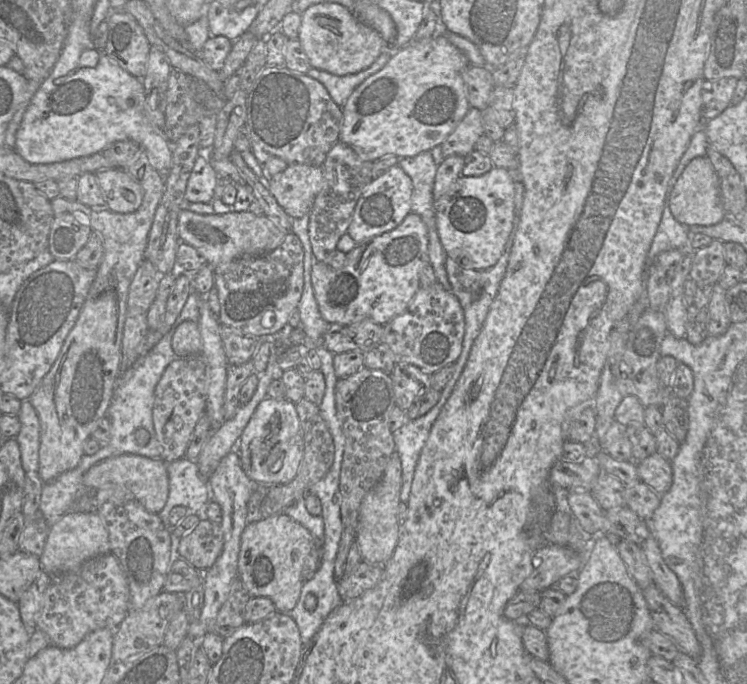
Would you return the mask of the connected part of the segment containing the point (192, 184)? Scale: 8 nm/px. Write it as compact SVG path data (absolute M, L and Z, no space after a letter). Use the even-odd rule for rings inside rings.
M199 146L199 156L188 178L184 195L187 202L212 204L219 177L210 164L211 149L201 149Z

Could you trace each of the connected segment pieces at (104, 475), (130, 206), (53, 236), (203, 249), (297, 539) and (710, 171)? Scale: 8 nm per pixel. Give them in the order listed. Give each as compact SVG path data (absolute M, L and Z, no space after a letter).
M121 454L106 458L91 466L83 476L83 483L90 491L122 486L129 490L148 512L153 514L158 514L163 509L169 494L167 464L162 459L135 454Z
M110 168L95 173L101 188L106 208L112 212L128 214L135 212L142 204L141 185L122 169Z
M71 213L54 217L49 234L48 250L56 260L71 260L81 250L92 233L88 225L83 225Z
M186 208L179 212L177 232L180 242L196 248L213 269L239 257L267 254L276 249L288 233L265 214L255 215L249 210L232 210L225 214L197 214Z
M286 514L247 523L240 539L238 577L250 598L267 597L279 612L293 610L304 584L302 570L314 546L315 539L309 530Z
M707 156L693 158L678 178L670 197L670 210L681 224L715 225L725 218L720 195L720 180Z

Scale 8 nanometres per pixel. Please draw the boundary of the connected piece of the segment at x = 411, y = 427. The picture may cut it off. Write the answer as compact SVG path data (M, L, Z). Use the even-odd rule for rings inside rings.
M463 366L458 377L451 377L445 387L441 390L438 403L426 414L415 419L407 419L405 424L393 432L395 448L399 454L402 466L402 487L400 499L407 503L411 489L416 466L421 451L429 437L431 428L444 404L449 399L458 382L465 366Z

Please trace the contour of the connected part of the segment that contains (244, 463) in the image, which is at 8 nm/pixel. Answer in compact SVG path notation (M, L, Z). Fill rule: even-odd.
M264 398L252 414L234 450L238 451L242 469L251 480L261 485L291 482L297 475L304 453L296 403L286 398Z

